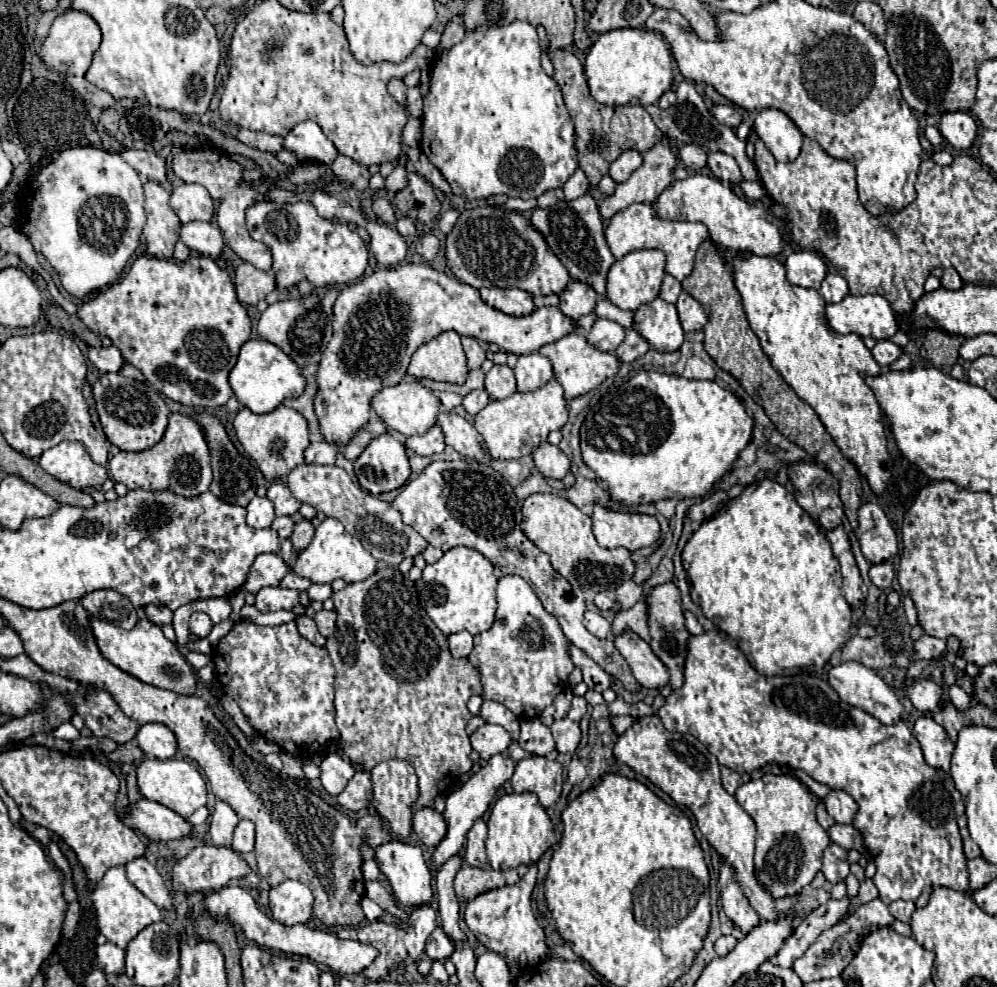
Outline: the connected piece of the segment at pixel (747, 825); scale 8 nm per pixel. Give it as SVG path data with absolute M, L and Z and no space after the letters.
M656 714L638 718L616 742L614 758L620 764L630 766L634 772L646 776L654 786L664 790L674 802L686 806L696 822L704 838L716 848L716 852L726 858L736 870L736 878L744 888L754 910L764 920L776 920L778 914L774 912L774 898L756 882L754 876L754 836L756 824L744 812L744 808L736 802L734 796L724 792L720 784L720 766L716 758L708 752L708 748L694 740L690 734L668 732Z

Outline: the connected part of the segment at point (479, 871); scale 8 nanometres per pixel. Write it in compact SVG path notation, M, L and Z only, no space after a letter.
M464 864L456 874L454 890L462 900L472 900L476 894L482 894L486 890L500 888L506 884L516 884L526 872L528 872L526 864L520 864L518 868L510 868L506 872Z

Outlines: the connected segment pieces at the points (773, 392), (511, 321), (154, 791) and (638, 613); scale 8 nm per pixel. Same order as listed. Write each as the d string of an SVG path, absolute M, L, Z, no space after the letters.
M704 242L698 248L694 270L682 282L682 288L692 298L696 298L702 304L704 312L708 314L708 324L704 326L704 350L710 354L710 358L716 362L718 368L732 374L742 384L742 388L752 396L752 400L764 408L764 412L768 414L768 418L774 422L774 426L782 436L786 436L790 442L806 450L816 462L820 462L828 472L834 474L834 478L840 482L840 498L844 504L846 518L850 522L850 530L856 532L858 508L862 506L862 482L858 468L848 458L844 458L844 454L836 444L832 444L832 436L826 432L818 414L806 402L802 402L796 396L796 392L784 382L784 378L770 366L770 360L762 352L756 334L748 326L740 294L732 282L732 270L724 262L724 258L716 252L716 246L712 242Z
M400 264L392 268L378 268L372 276L364 276L362 280L348 284L336 298L334 304L334 336L322 354L322 364L318 366L318 394L314 398L316 416L320 420L320 430L328 442L334 444L348 444L350 438L370 420L370 400L376 392L386 386L398 384L406 376L406 368L410 364L412 354L416 348L426 344L428 340L436 338L446 330L454 330L462 336L470 336L484 342L498 344L500 350L512 354L532 354L540 350L544 344L556 342L562 336L576 330L576 322L580 316L594 310L598 302L596 290L582 280L570 280L564 292L560 294L560 308L556 306L542 306L536 308L528 316L508 316L492 306L488 306L476 288L460 282L454 276L434 270L430 264Z
M144 758L136 768L136 776L138 776L138 788L144 794L144 798L166 806L184 818L188 818L194 810L198 810L200 806L206 804L206 782L200 776L196 764L190 760L184 760L184 758L170 758L170 760Z
M646 598L638 600L632 608L616 612L614 622L612 622L612 634L620 634L620 630L632 630L632 632L640 634L640 638L644 638L646 642L650 640L648 602L646 602Z

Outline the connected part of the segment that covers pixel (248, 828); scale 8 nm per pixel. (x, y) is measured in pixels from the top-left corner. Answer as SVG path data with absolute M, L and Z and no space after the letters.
M240 820L234 830L232 850L240 854L248 854L254 850L254 824L250 820Z

